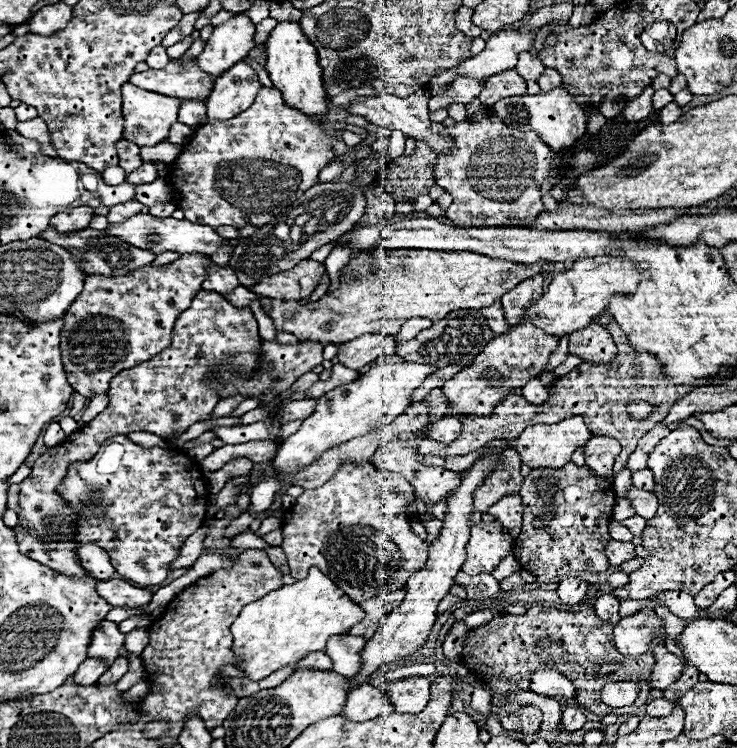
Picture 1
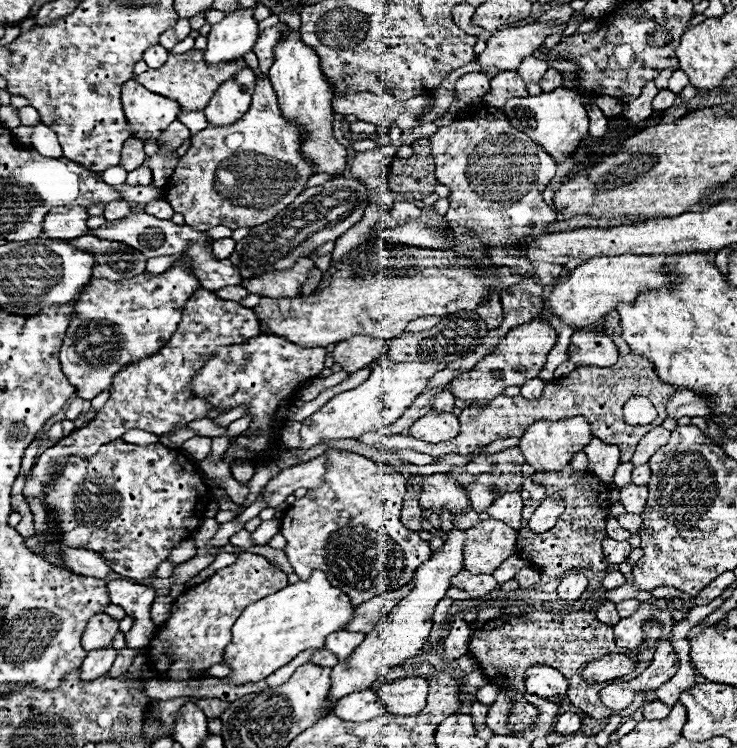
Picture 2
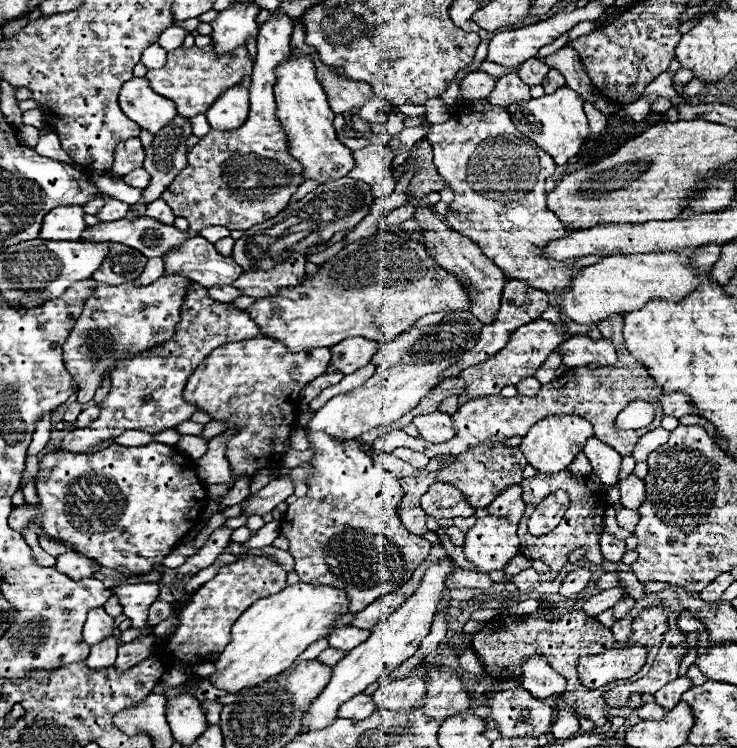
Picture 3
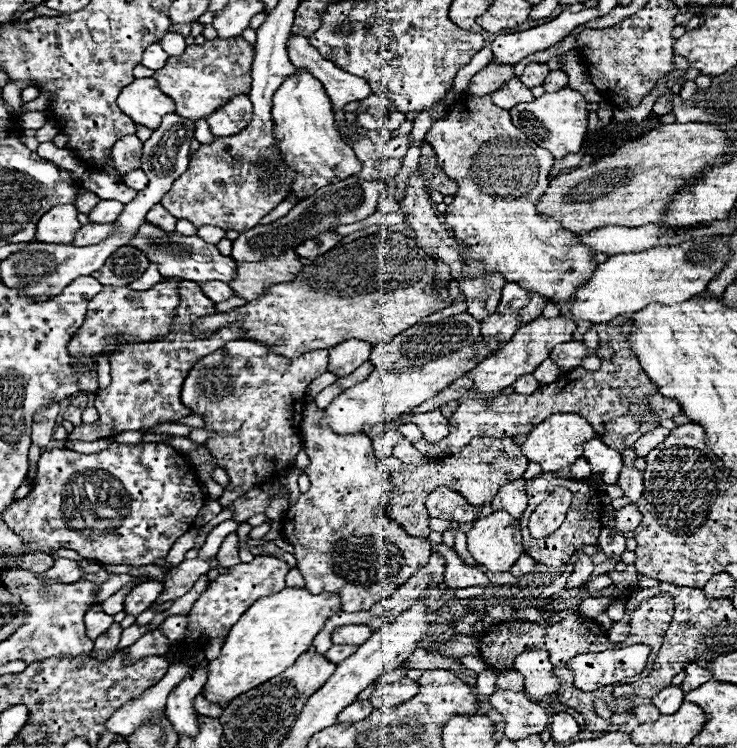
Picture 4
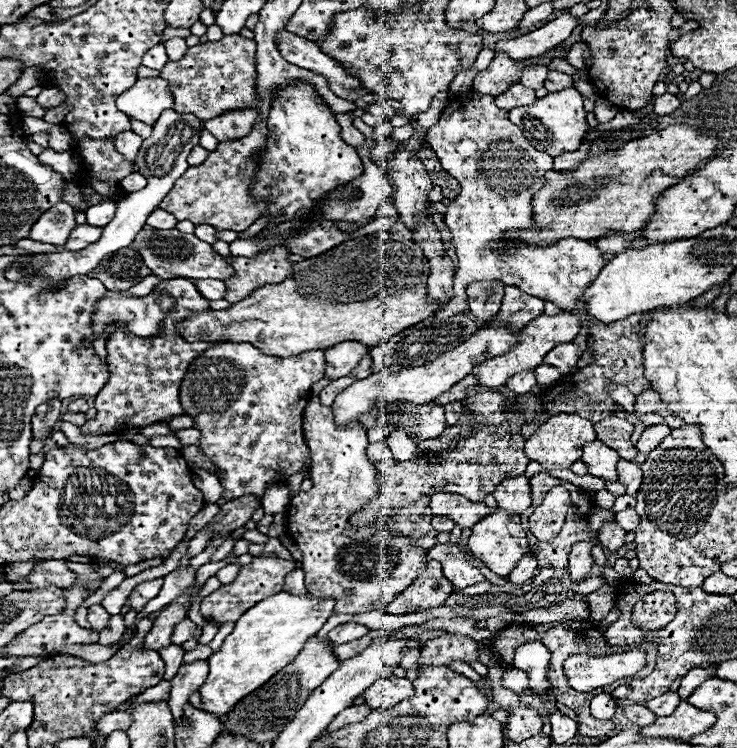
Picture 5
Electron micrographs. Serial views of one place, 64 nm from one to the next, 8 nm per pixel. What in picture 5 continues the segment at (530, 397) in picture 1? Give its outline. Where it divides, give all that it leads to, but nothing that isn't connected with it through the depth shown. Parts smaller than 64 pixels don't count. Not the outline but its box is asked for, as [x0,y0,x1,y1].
[506,372,536,394]

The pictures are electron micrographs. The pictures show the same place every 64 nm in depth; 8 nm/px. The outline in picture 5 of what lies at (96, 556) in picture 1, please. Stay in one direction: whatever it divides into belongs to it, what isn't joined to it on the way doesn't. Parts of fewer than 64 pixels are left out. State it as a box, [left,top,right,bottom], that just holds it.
[28,560,76,588]

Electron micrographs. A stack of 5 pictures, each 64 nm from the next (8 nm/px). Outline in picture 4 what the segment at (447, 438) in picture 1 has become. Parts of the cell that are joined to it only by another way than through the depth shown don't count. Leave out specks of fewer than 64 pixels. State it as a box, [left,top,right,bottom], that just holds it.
[408,410,450,442]

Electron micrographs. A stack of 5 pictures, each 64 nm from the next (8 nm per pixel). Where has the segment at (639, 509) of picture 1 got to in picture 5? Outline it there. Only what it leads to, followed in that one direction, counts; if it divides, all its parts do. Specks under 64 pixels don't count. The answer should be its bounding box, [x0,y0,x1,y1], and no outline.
[618,460,642,496]

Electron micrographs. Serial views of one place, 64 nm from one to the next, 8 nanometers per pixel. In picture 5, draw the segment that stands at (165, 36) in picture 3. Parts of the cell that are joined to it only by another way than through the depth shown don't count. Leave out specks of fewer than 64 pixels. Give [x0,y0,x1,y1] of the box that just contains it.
[164,38,188,60]

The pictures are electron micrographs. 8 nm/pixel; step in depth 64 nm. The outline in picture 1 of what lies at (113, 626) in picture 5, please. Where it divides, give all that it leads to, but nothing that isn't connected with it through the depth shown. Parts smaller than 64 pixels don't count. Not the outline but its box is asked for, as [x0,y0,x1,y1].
[72,658,108,686]

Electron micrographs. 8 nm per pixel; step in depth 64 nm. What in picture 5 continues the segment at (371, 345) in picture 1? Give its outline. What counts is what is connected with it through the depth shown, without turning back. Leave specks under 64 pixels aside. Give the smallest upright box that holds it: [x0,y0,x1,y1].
[324,342,368,380]

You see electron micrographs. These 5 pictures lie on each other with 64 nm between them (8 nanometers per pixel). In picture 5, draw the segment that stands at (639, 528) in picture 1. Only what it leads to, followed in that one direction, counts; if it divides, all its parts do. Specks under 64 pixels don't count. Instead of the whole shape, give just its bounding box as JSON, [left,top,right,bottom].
[616,508,640,532]

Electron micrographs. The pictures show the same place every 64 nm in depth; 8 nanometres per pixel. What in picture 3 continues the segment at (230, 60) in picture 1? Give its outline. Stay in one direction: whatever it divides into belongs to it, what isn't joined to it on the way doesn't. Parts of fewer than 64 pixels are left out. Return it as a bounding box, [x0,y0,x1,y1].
[212,4,260,56]

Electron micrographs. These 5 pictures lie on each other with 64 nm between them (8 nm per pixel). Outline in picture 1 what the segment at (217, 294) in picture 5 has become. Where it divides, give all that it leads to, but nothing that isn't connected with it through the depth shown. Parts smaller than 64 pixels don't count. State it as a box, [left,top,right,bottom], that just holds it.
[228,286,258,308]

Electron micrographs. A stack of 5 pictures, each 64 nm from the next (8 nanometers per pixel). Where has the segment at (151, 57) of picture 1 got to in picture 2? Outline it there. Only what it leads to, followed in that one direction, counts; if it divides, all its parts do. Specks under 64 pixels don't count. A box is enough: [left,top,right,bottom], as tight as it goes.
[144,46,168,68]

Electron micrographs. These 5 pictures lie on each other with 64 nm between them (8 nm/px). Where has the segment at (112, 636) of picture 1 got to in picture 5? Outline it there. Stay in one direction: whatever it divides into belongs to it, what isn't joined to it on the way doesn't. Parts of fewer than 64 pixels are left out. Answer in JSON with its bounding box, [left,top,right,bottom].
[86,604,110,632]

